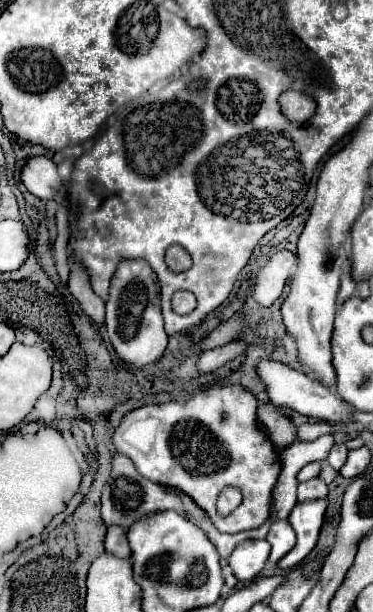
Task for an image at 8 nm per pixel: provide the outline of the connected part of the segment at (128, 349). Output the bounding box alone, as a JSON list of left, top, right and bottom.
[107,261,167,367]

